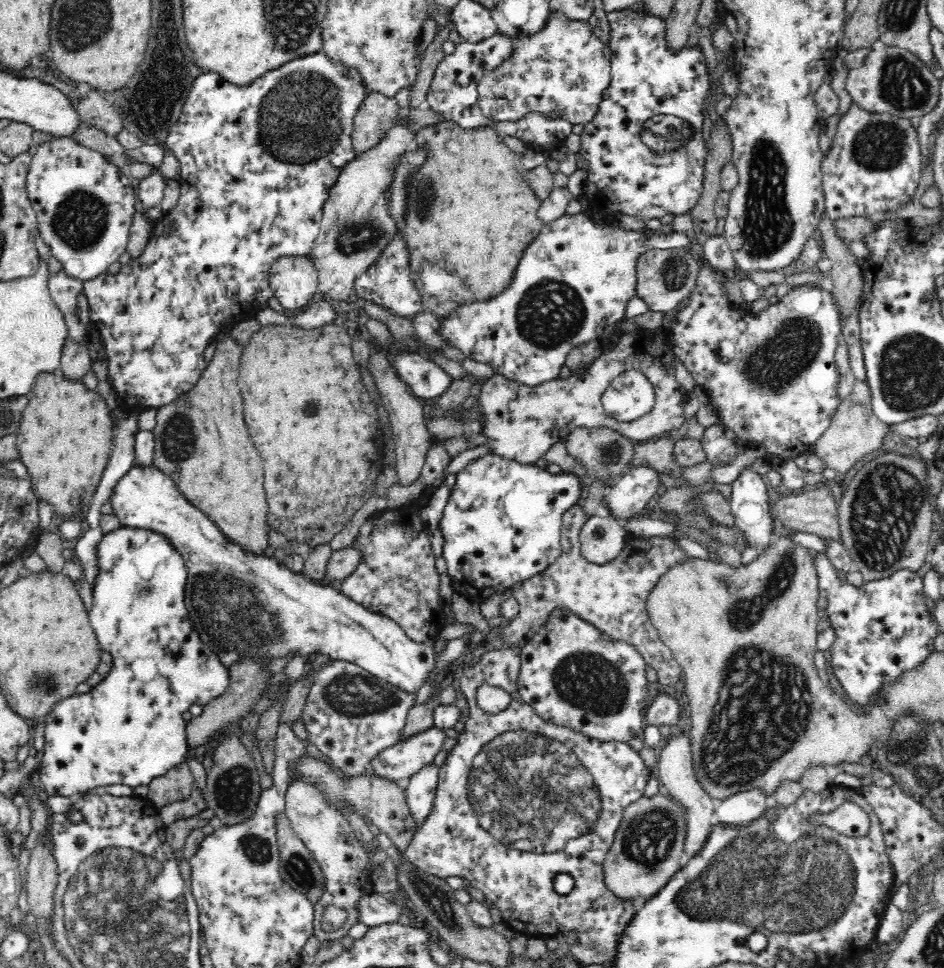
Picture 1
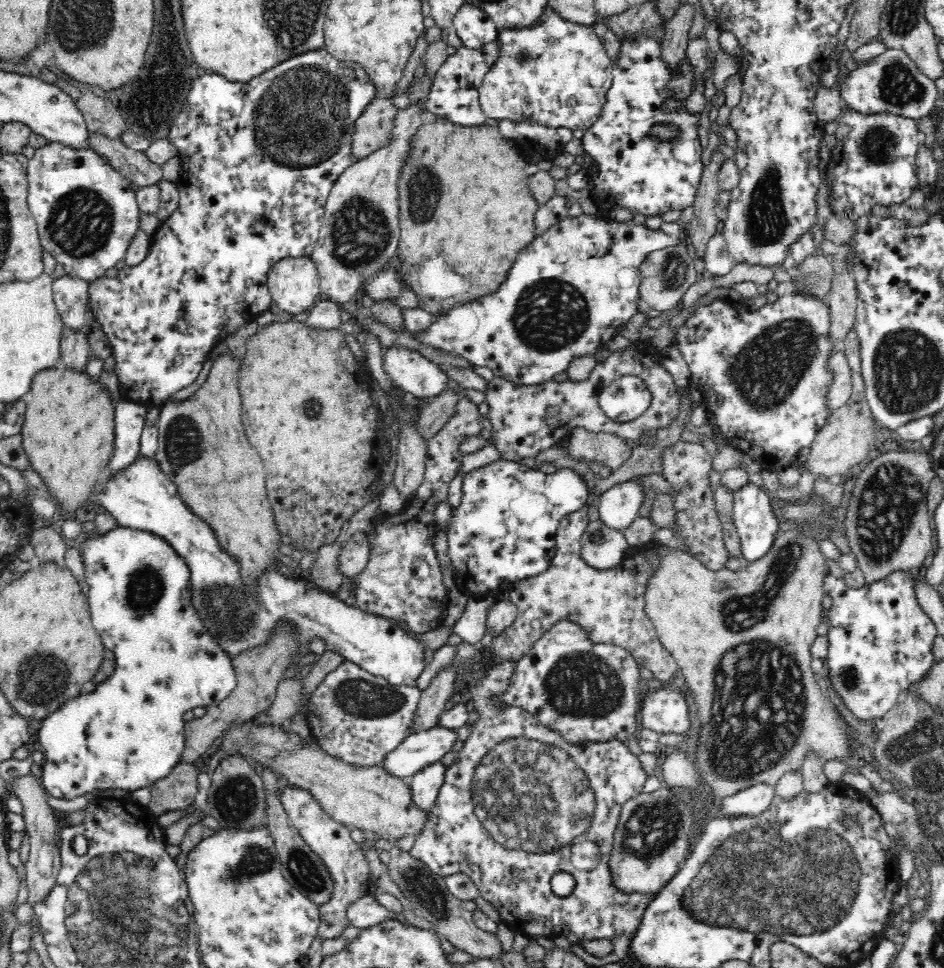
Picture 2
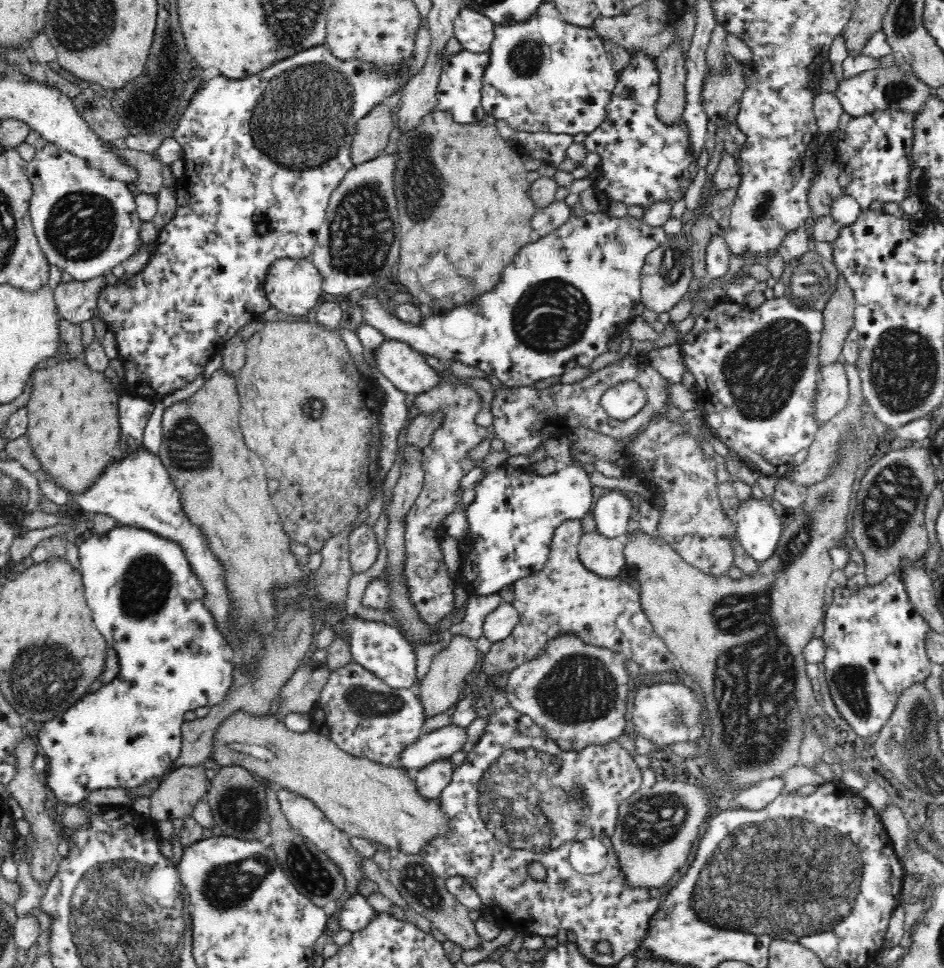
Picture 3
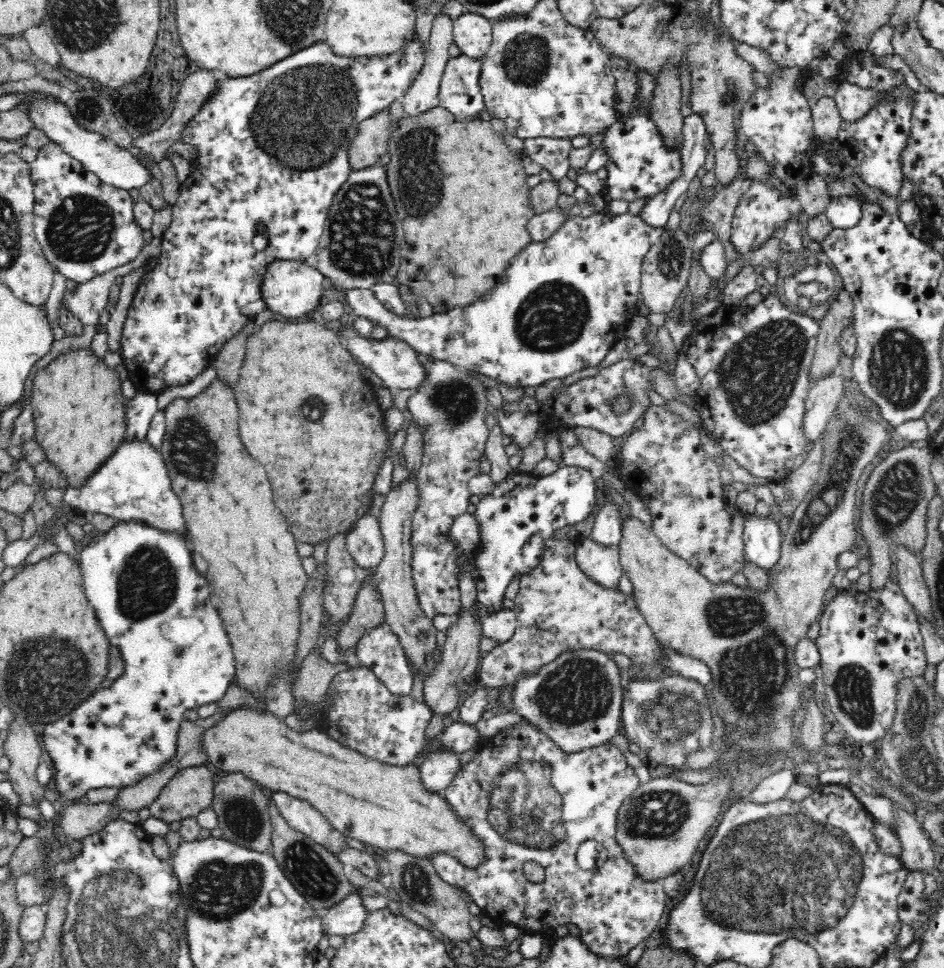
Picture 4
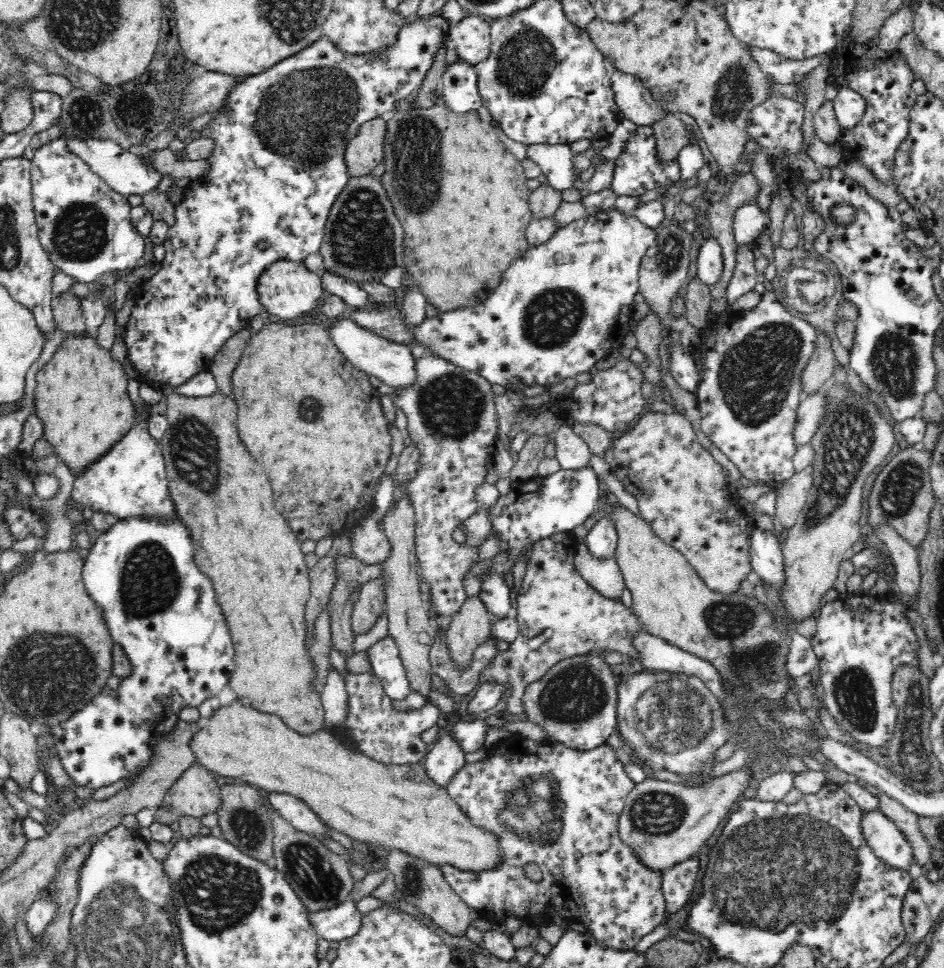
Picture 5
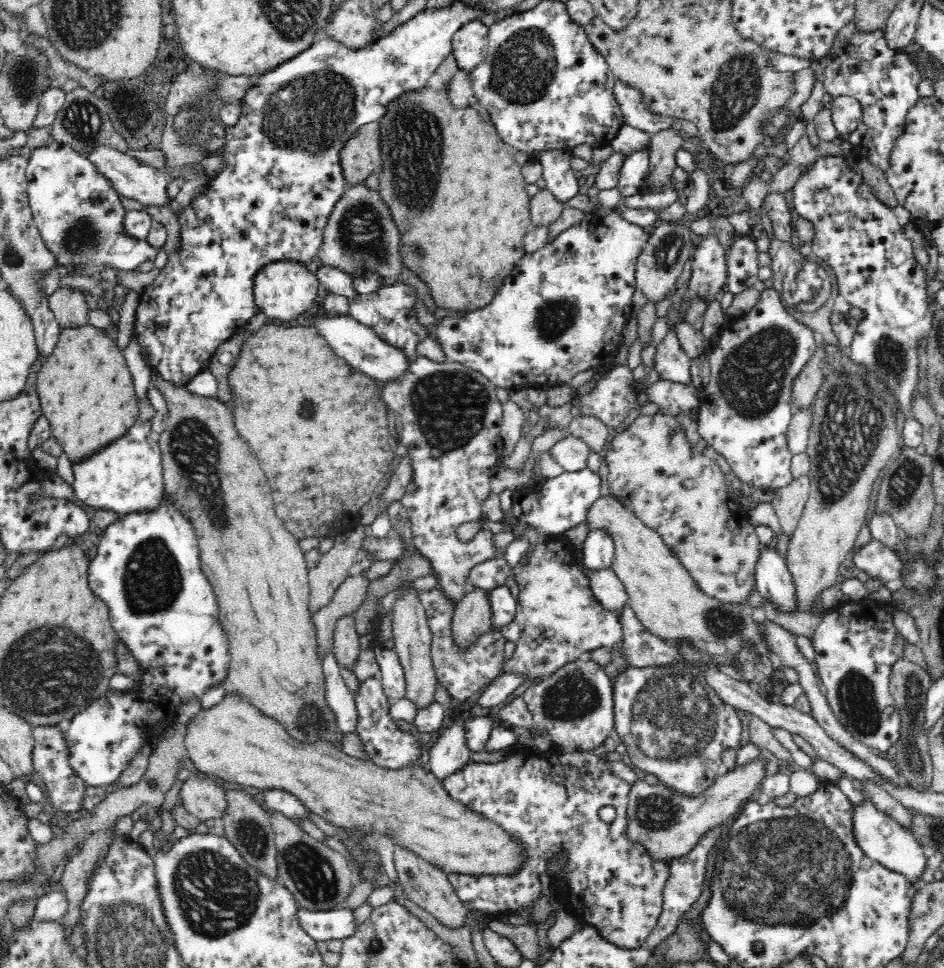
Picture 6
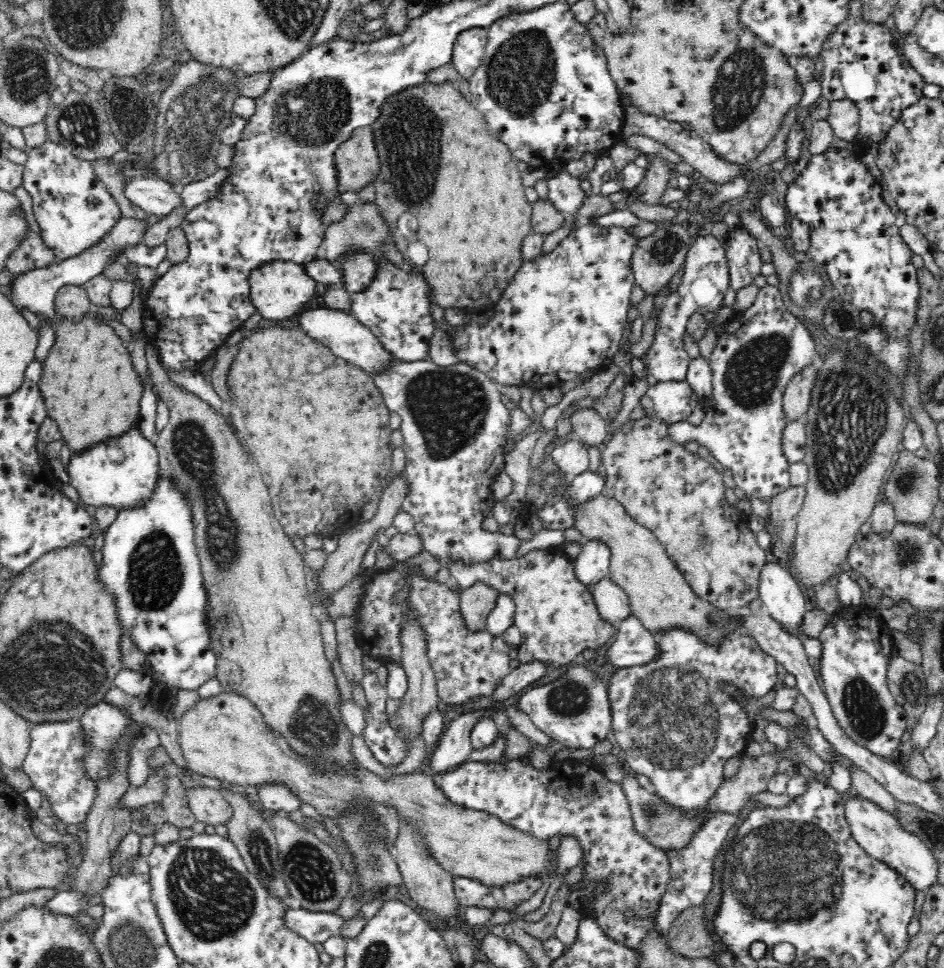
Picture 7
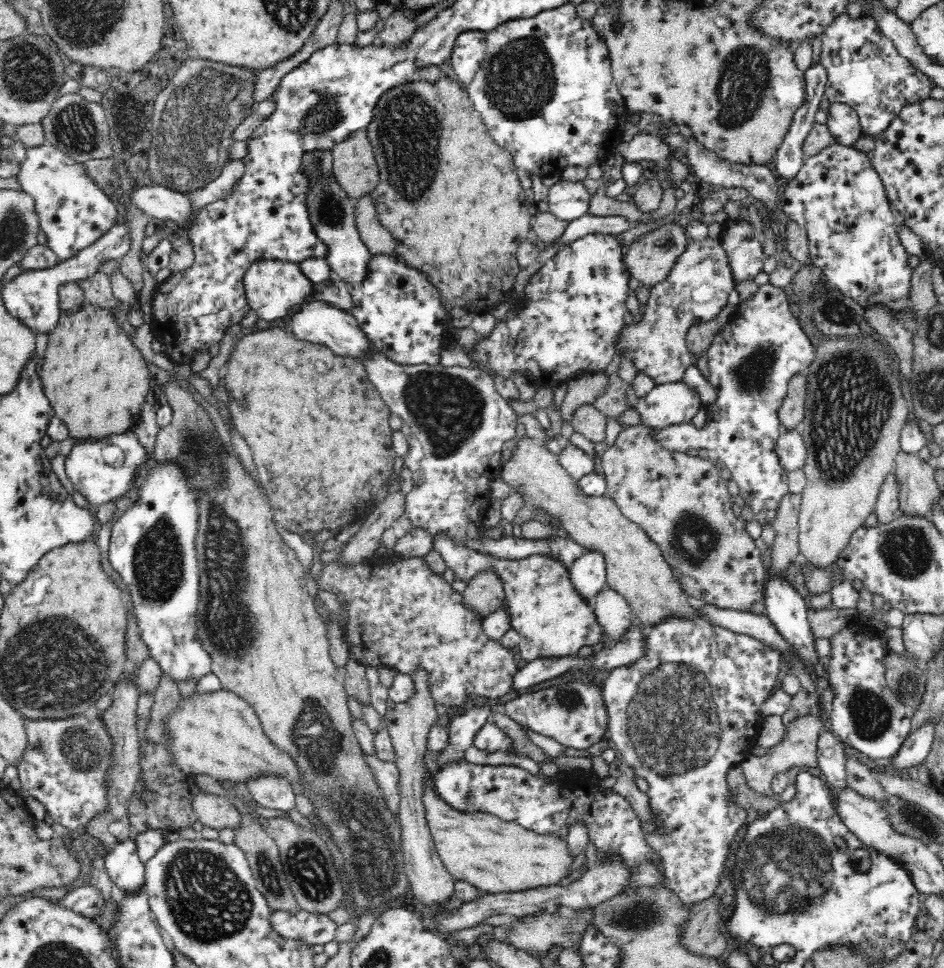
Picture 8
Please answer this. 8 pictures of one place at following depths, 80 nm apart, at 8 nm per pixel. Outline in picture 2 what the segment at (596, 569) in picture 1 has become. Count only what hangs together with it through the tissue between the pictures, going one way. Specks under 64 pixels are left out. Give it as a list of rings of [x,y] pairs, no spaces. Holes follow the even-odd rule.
[[[585,509],[567,514],[559,523],[556,557],[548,570],[536,577],[515,582],[512,586],[510,600],[517,605],[518,614],[508,628],[493,638],[493,656],[496,659],[516,659],[517,662],[553,623],[560,619],[571,619],[588,630],[593,642],[624,647],[652,672],[654,678],[672,682],[678,672],[678,663],[660,643],[645,611],[649,582],[663,563],[662,553],[659,553],[660,545],[652,539],[643,546],[629,547],[621,564],[608,570],[599,570],[584,562],[581,555],[580,539],[588,522]]]

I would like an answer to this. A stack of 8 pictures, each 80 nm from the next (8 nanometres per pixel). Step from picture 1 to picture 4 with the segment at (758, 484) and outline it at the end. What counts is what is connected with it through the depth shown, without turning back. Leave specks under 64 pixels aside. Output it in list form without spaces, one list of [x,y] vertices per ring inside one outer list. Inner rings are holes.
[[[754,512],[743,515],[742,542],[744,556],[758,567],[770,570],[780,558],[782,530],[770,514],[756,516]]]

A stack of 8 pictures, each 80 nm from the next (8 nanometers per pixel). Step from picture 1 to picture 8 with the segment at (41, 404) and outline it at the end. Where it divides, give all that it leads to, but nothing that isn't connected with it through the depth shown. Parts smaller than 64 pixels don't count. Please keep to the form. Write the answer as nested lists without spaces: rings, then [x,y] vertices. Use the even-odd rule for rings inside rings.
[[[85,301],[76,312],[61,312],[56,328],[48,333],[40,370],[42,388],[74,444],[124,434],[139,416],[150,374],[138,348],[122,332],[110,309]]]

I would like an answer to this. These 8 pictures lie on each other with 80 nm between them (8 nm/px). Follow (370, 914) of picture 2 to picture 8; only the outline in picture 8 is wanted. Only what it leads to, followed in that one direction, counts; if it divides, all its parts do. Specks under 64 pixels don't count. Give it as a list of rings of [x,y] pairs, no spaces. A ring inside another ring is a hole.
[[[298,908],[296,911],[277,910],[272,913],[275,929],[284,937],[315,944],[326,944],[334,939],[336,922],[328,914],[314,914]]]

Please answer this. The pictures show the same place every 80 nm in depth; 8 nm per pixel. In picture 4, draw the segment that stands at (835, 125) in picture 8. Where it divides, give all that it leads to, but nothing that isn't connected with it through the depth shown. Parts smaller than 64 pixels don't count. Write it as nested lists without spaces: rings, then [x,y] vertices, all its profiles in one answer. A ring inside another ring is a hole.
[[[840,80],[834,98],[843,121],[854,122],[869,115],[876,106],[884,105],[885,102],[904,99],[916,104],[920,92],[905,81],[898,83],[898,86],[895,84],[890,90],[880,90],[878,87],[864,87],[860,83]]]

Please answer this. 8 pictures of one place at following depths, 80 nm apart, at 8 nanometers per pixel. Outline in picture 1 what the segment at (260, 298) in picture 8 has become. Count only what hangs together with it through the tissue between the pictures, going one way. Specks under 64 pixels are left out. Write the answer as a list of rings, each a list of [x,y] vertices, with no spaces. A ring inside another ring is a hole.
[[[281,256],[269,270],[273,296],[285,309],[300,311],[318,289],[319,274],[308,256]]]

